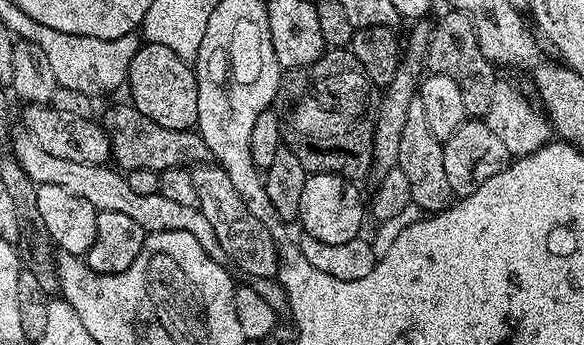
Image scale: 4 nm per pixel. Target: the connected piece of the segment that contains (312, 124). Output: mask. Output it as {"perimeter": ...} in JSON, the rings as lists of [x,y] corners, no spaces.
{"perimeter":[[[350,48],[327,49],[311,65],[286,70],[279,78],[273,108],[283,136],[283,145],[301,159],[308,174],[332,173],[338,177],[360,179],[373,169],[373,135],[379,114],[381,93],[365,75],[365,67],[351,53]]]}

